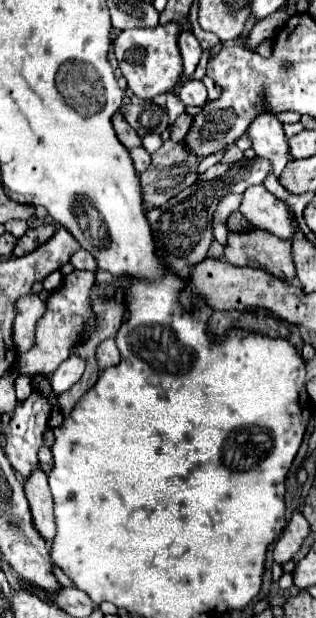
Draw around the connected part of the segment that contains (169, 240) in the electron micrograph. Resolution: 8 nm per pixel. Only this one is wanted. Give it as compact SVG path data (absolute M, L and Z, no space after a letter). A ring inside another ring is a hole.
M254 157L240 161L236 165L228 163L216 163L208 171L204 171L194 185L180 191L176 197L172 197L166 205L150 209L148 223L152 227L154 243L156 243L156 255L166 261L168 269L178 275L188 275L192 265L198 265L202 259L206 259L208 247L214 239L212 235L212 213L218 205L218 201L228 193L242 193L248 185L260 185L270 173L272 163L264 157ZM236 165L240 165L236 169Z

